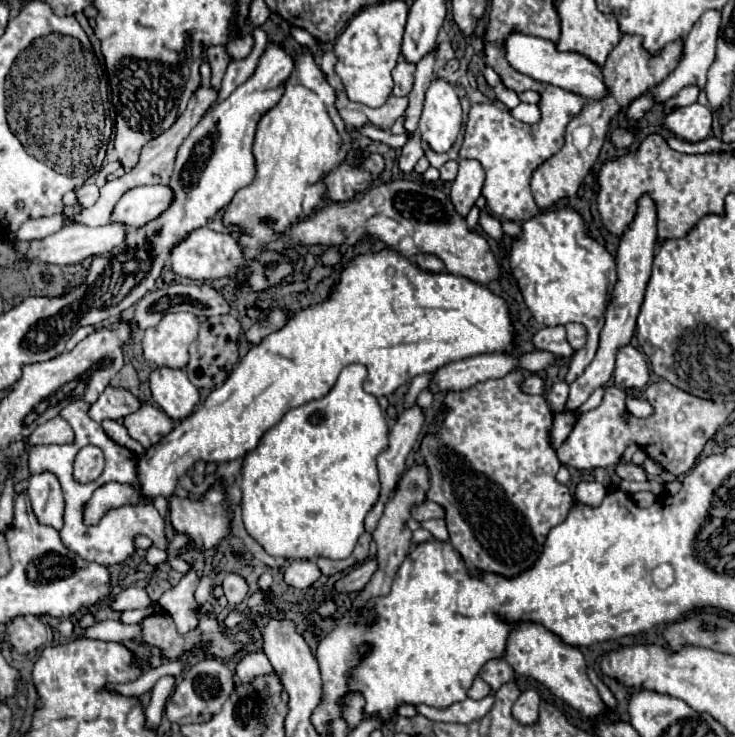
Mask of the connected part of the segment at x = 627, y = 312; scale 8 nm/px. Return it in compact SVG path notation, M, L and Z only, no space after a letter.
M644 195L638 201L638 215L634 219L634 223L630 225L630 229L626 231L626 235L620 239L618 245L618 283L614 287L608 311L606 311L606 325L600 333L600 347L596 351L594 361L586 367L586 371L572 383L570 389L570 397L566 401L566 411L576 411L596 387L604 387L608 383L608 379L612 377L614 365L616 365L616 355L618 351L630 343L634 329L636 329L636 317L640 313L642 307L642 299L644 299L644 291L650 279L650 271L652 271L652 259L654 259L654 251L656 251L656 213L654 213L654 201Z

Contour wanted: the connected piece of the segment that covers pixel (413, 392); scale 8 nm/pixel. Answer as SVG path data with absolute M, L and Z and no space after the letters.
M424 373L424 375L414 377L414 379L412 379L412 383L410 383L410 389L408 389L408 395L406 395L406 399L404 399L404 405L406 405L406 407L410 407L410 405L416 401L418 393L420 393L422 389L426 389L430 381L432 381L432 373Z

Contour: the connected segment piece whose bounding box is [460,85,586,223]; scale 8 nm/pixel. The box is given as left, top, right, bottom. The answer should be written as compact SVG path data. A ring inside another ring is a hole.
M544 85L540 93L540 121L534 125L522 123L510 115L510 109L494 99L492 103L472 103L468 113L464 143L460 149L460 159L476 159L486 173L482 195L488 201L490 213L506 221L528 221L540 209L536 207L530 193L530 179L536 167L540 167L550 155L558 153L564 145L564 129L574 119L586 101L580 95L564 91L554 85Z

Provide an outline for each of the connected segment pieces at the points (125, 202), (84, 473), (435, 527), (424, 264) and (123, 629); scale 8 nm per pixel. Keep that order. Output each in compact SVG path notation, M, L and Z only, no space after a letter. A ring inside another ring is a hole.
M134 187L122 195L112 213L112 223L122 223L130 229L138 229L148 221L156 219L170 205L170 187Z
M88 445L76 455L76 463L74 463L76 481L80 481L80 483L96 481L100 477L102 469L104 469L104 455L98 447Z
M430 519L422 523L424 529L428 529L438 541L448 541L448 529L446 529L446 521L444 519Z
M420 253L416 255L416 265L424 271L430 271L430 273L442 273L444 271L444 263L436 257L436 255L426 255L426 253Z
M100 621L94 627L84 631L88 639L102 639L102 641L130 641L140 637L140 625L124 625L122 621Z

